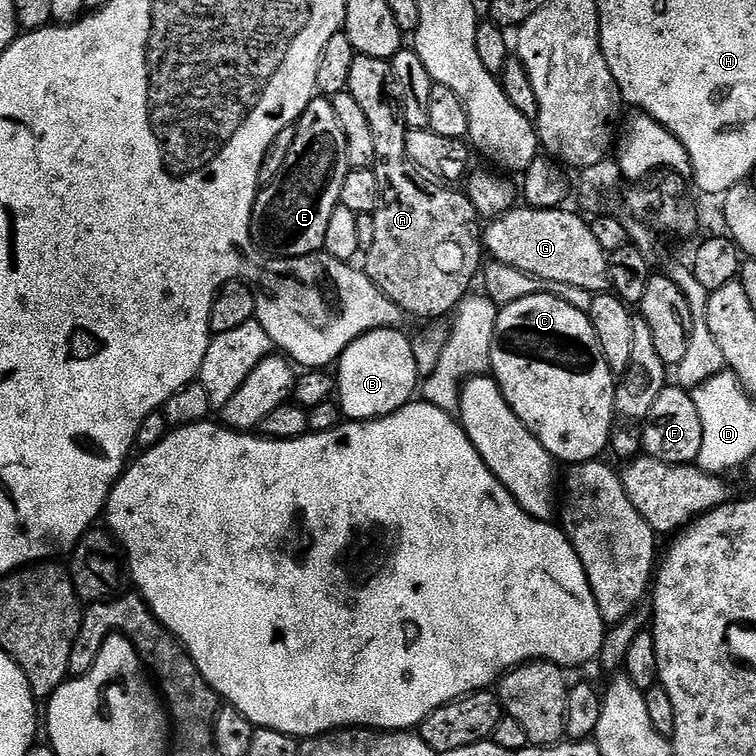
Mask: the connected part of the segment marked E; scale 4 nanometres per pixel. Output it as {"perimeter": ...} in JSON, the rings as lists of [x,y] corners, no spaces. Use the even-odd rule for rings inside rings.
{"perimeter":[[[315,95],[294,125],[294,146],[284,169],[274,182],[257,191],[252,207],[252,238],[261,249],[280,258],[299,258],[319,253],[326,242],[330,214],[340,205],[342,182],[349,172],[346,134],[338,126],[338,113],[331,99]]]}

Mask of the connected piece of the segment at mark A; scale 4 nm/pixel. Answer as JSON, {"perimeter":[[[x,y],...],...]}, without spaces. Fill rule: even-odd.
{"perimeter":[[[357,55],[354,66],[350,66],[349,94],[362,106],[366,119],[370,121],[370,130],[374,134],[374,150],[376,163],[374,171],[378,178],[380,201],[374,218],[374,246],[363,257],[362,270],[394,302],[400,307],[405,317],[417,316],[420,320],[436,320],[439,316],[452,314],[458,308],[461,300],[469,295],[468,287],[472,279],[477,279],[482,268],[482,228],[474,206],[467,195],[460,190],[449,190],[439,183],[433,182],[427,176],[417,172],[408,160],[406,154],[406,138],[410,131],[408,123],[404,121],[404,110],[400,107],[397,96],[394,70],[391,63],[382,58],[370,58]]]}

